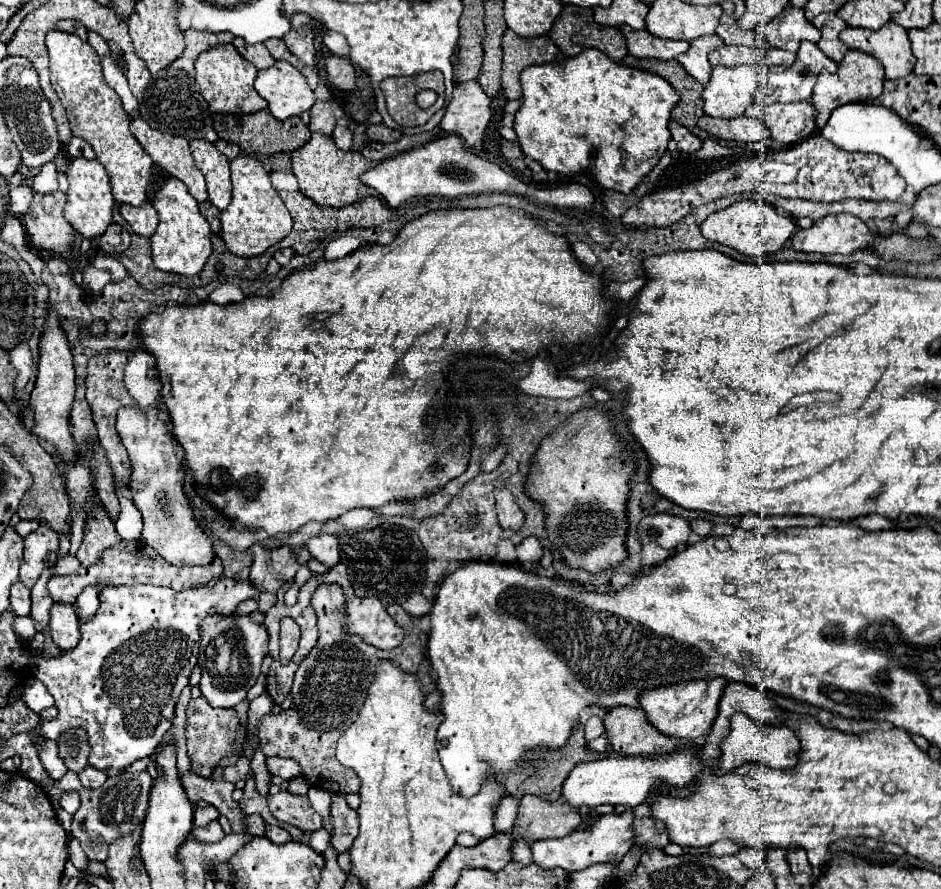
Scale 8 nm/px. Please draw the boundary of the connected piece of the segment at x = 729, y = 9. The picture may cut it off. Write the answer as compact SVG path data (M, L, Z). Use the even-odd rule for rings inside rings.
M722 2L722 16L720 16L720 24L716 28L716 34L724 40L724 44L744 44L744 36L746 30L740 30L736 20L732 18L734 12L734 4L732 2Z

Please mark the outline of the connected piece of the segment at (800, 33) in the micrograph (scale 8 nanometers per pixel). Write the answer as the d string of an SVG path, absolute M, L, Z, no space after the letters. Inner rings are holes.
M790 4L780 16L760 26L758 32L770 42L770 46L790 52L796 52L802 40L810 40L810 42L820 40L820 32L804 18L804 10L794 8Z

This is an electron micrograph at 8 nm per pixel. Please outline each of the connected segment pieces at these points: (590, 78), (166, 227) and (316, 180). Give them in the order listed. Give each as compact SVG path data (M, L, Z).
M596 48L560 62L554 60L540 66L528 66L520 74L520 84L522 104L514 116L514 132L524 156L540 162L546 170L560 174L588 172L600 186L630 194L658 164L672 138L668 120L678 102L674 88L670 88L662 76L610 62L610 58Z
M170 178L156 194L154 208L158 212L158 228L150 236L150 248L152 248L152 260L158 270L162 272L174 272L182 276L196 276L208 256L212 254L212 242L210 242L210 226L206 218L198 210L198 202L192 198L184 182L178 178Z
M320 132L312 134L310 142L306 142L302 148L294 150L290 154L290 158L292 158L292 172L298 178L300 192L306 194L308 198L312 198L314 202L318 202L320 206L348 206L366 196L380 198L378 192L374 192L372 188L368 188L366 184L360 182L360 174L374 168L376 162L366 160L356 150L348 150L348 152L340 150L334 144L334 140L326 134L320 134Z

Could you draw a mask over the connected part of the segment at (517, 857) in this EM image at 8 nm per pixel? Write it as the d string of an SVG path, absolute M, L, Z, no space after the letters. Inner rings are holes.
M518 842L518 846L514 844L512 846L512 852L514 852L514 862L520 862L520 864L532 864L532 856L530 856L530 844L524 842Z

